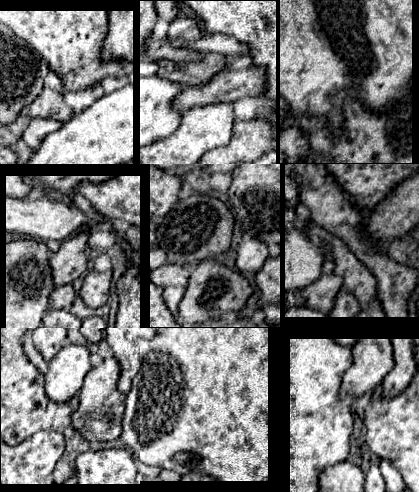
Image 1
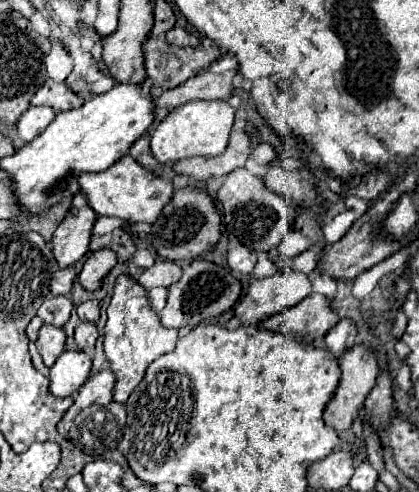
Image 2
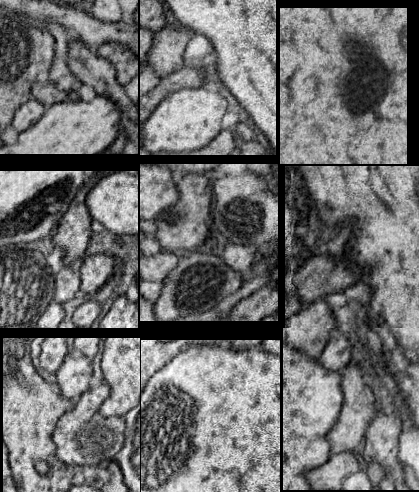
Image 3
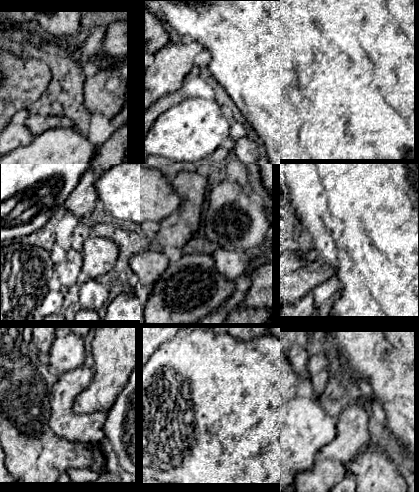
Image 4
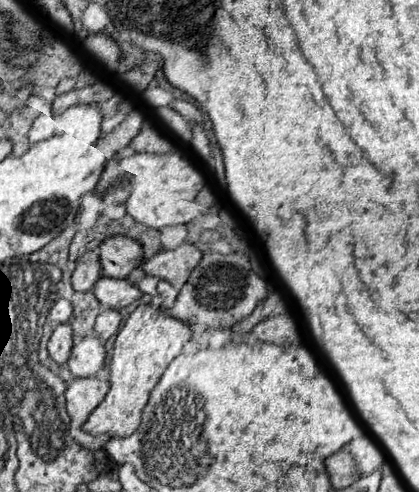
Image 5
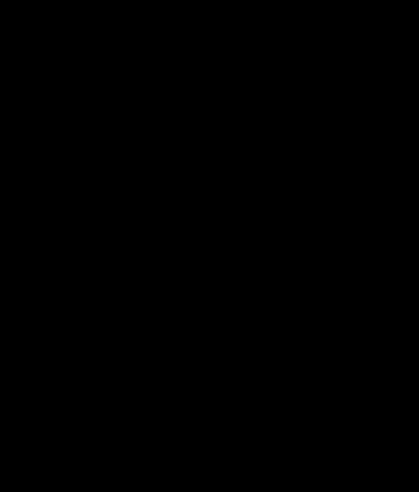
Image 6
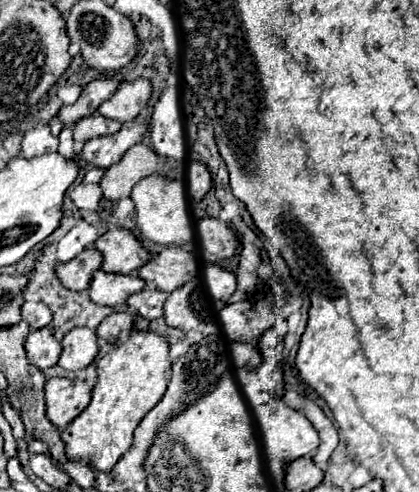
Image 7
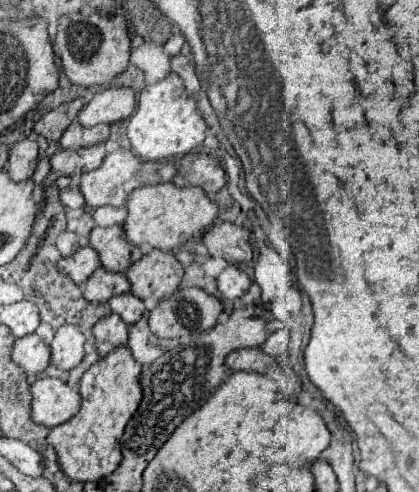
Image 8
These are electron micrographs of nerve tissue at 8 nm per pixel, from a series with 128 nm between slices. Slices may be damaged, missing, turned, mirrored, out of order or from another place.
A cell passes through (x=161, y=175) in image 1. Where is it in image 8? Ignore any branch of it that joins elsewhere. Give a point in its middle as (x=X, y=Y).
(x=167, y=217)

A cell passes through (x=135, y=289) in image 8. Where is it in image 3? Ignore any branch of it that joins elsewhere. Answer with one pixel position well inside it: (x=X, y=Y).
(x=152, y=269)

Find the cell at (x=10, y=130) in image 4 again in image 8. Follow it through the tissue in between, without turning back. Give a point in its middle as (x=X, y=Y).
(x=24, y=157)

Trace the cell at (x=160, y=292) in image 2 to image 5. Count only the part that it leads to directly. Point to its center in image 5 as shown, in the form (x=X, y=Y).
(x=169, y=294)

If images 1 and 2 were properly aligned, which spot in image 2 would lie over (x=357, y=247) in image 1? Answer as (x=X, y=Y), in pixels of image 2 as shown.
(x=351, y=259)

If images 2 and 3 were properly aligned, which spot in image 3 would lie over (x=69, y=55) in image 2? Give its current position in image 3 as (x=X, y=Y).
(x=67, y=45)

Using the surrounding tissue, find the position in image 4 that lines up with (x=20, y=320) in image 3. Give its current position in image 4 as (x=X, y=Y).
(x=23, y=305)

